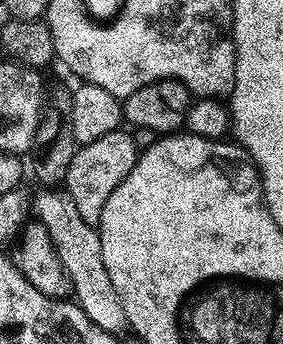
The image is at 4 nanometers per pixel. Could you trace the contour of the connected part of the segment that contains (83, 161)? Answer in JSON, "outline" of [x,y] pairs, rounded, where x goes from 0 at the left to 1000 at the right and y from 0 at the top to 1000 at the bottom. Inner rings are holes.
{"outline":[[[428,372],[265,430],[254,474],[233,488],[226,549],[244,561],[254,590],[269,590],[269,613],[283,613],[283,637],[297,637],[297,648],[346,657],[353,625],[367,625],[367,590],[382,590],[382,567],[396,567],[396,555],[424,544],[452,497],[466,497],[466,485],[488,471],[491,442],[470,395]]]}

